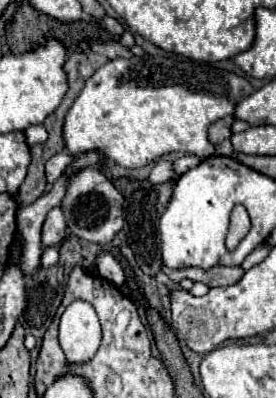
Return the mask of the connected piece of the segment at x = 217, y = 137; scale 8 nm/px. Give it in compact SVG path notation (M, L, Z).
M230 115L230 117L224 117L224 119L220 119L220 121L216 121L216 123L210 125L208 139L212 141L212 145L220 145L224 139L230 137L230 125L232 125L232 121L234 121L234 117Z

